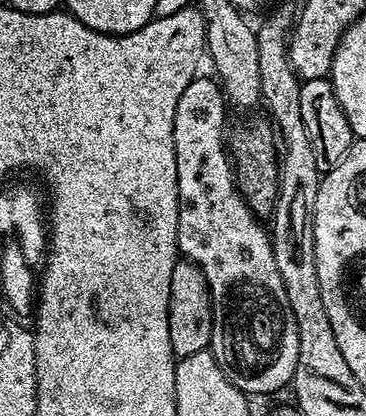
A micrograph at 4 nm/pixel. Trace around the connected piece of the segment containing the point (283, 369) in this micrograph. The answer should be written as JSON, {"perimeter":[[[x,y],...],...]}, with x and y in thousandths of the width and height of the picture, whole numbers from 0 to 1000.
{"perimeter":[[[527,185],[508,219],[497,219],[497,238],[486,238],[486,257],[475,267],[481,447],[492,471],[481,594],[495,620],[546,644],[568,683],[568,707],[579,721],[574,844],[607,887],[607,901],[617,901],[617,911],[628,911],[628,921],[672,950],[754,945],[762,935],[784,938],[809,897],[814,786],[803,776],[803,748],[792,748],[792,719],[781,719],[781,690],[770,690],[770,661],[760,661],[760,632],[749,632],[735,553],[710,543],[719,538],[645,457],[617,329],[612,339],[617,236],[598,202],[571,185]]]}

